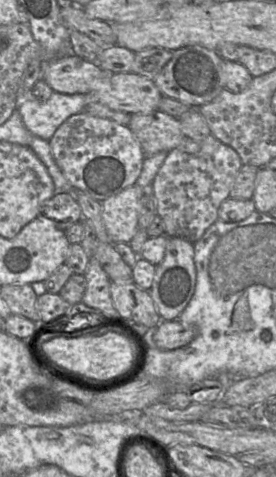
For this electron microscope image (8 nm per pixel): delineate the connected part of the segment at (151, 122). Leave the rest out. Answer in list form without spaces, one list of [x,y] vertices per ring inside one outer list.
[[[162,111],[149,114],[133,114],[128,127],[138,140],[145,156],[178,147],[186,137],[180,120]]]

